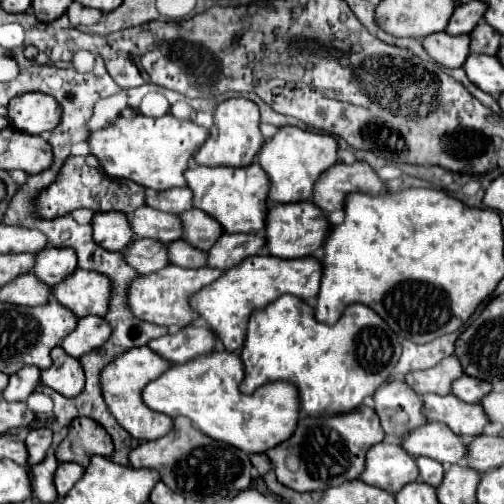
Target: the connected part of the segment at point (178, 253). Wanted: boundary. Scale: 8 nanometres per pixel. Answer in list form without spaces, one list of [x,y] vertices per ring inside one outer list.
[[[175,240],[167,244],[167,256],[171,264],[183,266],[183,268],[203,268],[205,264],[205,252],[191,248],[185,240]]]

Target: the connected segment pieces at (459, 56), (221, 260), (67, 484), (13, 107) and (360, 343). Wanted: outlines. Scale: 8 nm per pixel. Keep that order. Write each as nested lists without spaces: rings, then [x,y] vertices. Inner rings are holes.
[[[437,32],[433,36],[425,36],[423,46],[433,60],[447,68],[463,66],[471,54],[471,38],[467,34],[449,36],[447,32]]]
[[[221,234],[219,240],[207,250],[209,268],[231,268],[247,256],[255,256],[263,250],[265,236],[259,234]]]
[[[65,462],[65,464],[57,466],[57,470],[55,470],[55,488],[57,488],[61,498],[75,486],[75,482],[83,476],[83,472],[85,472],[83,466],[79,466],[75,462]]]
[[[27,92],[9,100],[7,120],[21,132],[45,136],[59,124],[59,104],[41,92]]]
[[[279,296],[265,308],[253,310],[247,326],[245,344],[241,350],[241,360],[245,368],[245,378],[241,382],[243,394],[253,394],[259,386],[267,382],[291,382],[297,386],[301,412],[307,416],[333,416],[345,414],[361,406],[363,398],[373,396],[375,390],[387,382],[391,370],[395,368],[401,356],[401,346],[397,344],[395,332],[385,324],[381,316],[377,316],[365,304],[349,304],[333,326],[317,322],[315,312],[309,304],[305,304],[297,296]]]

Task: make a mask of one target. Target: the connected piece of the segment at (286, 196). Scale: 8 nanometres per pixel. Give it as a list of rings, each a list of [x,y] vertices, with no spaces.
[[[283,126],[271,140],[265,140],[257,154],[257,164],[269,178],[267,202],[287,204],[311,198],[311,190],[321,172],[337,162],[337,142],[331,134],[315,134],[297,126]]]

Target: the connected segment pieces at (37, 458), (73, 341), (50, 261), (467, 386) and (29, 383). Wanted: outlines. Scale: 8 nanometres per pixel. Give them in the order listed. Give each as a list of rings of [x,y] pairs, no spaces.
[[[33,428],[31,432],[29,432],[29,436],[25,438],[25,444],[27,444],[27,452],[29,452],[29,462],[27,462],[27,466],[35,466],[35,464],[39,464],[45,456],[47,456],[47,452],[49,452],[49,448],[51,448],[51,430],[49,428]]]
[[[85,316],[85,318],[79,318],[73,332],[65,336],[65,340],[61,342],[61,348],[69,356],[81,358],[83,354],[99,348],[109,338],[109,334],[111,334],[111,328],[103,318]]]
[[[43,248],[35,252],[35,264],[31,272],[47,286],[55,286],[69,272],[77,268],[77,258],[71,248]]]
[[[463,374],[459,380],[455,380],[451,384],[451,392],[461,398],[463,402],[475,402],[479,404],[483,396],[487,396],[491,392],[491,384],[479,378],[471,378],[467,374]]]
[[[23,366],[19,372],[9,376],[9,384],[3,390],[3,398],[7,402],[17,402],[25,400],[37,386],[39,382],[39,368],[35,366]]]

